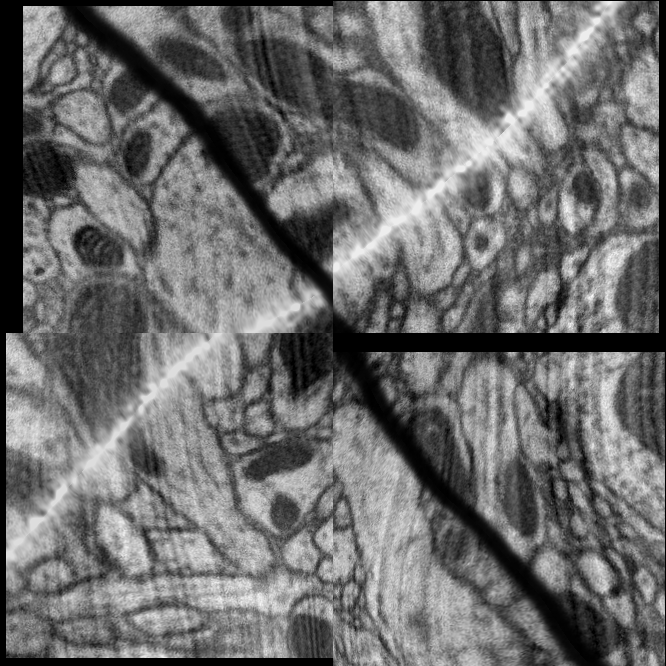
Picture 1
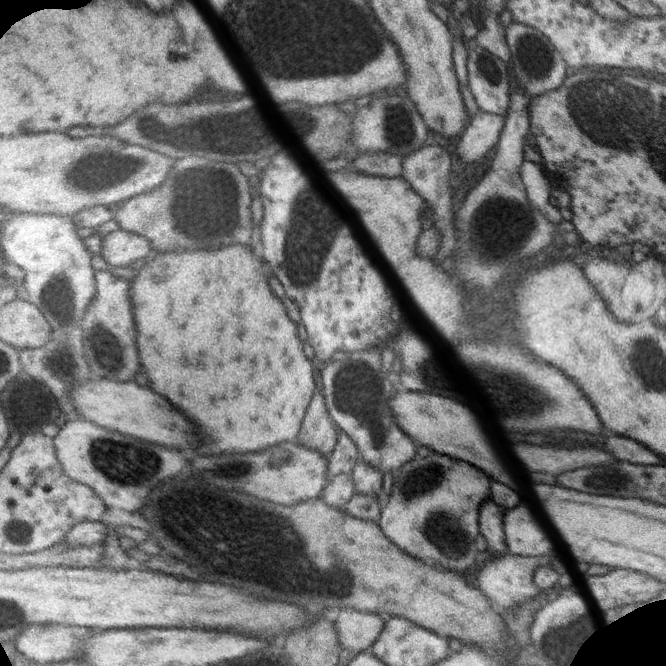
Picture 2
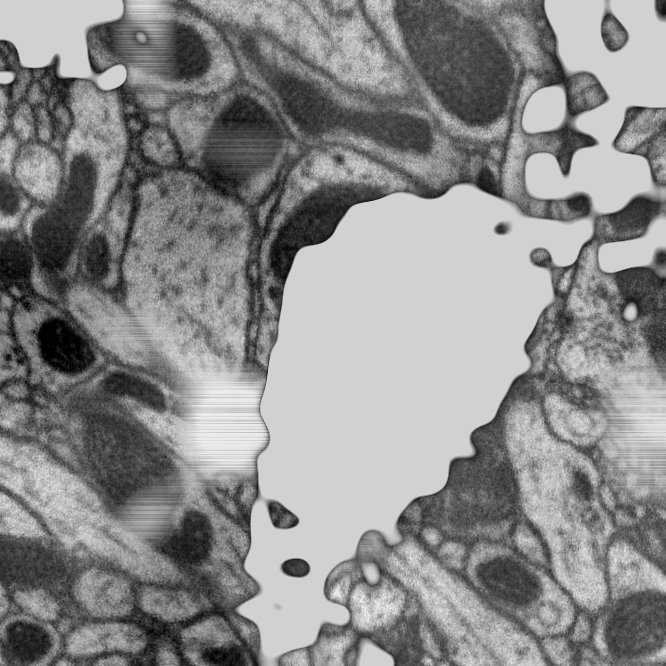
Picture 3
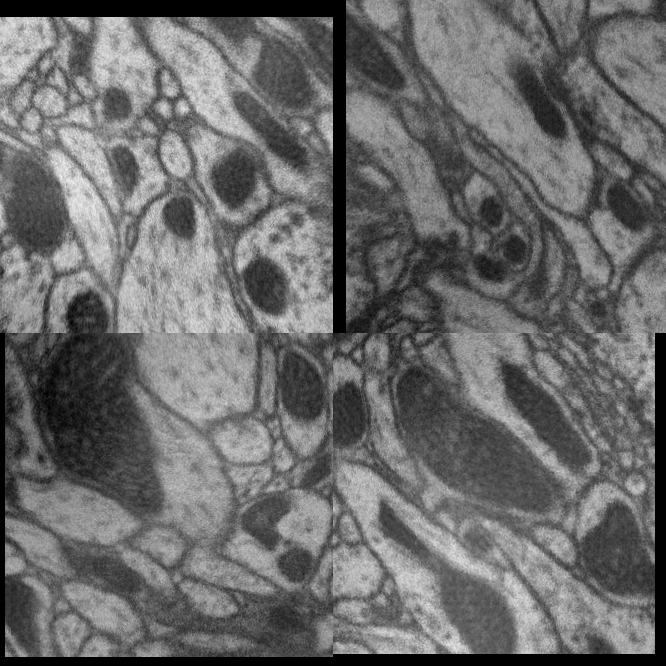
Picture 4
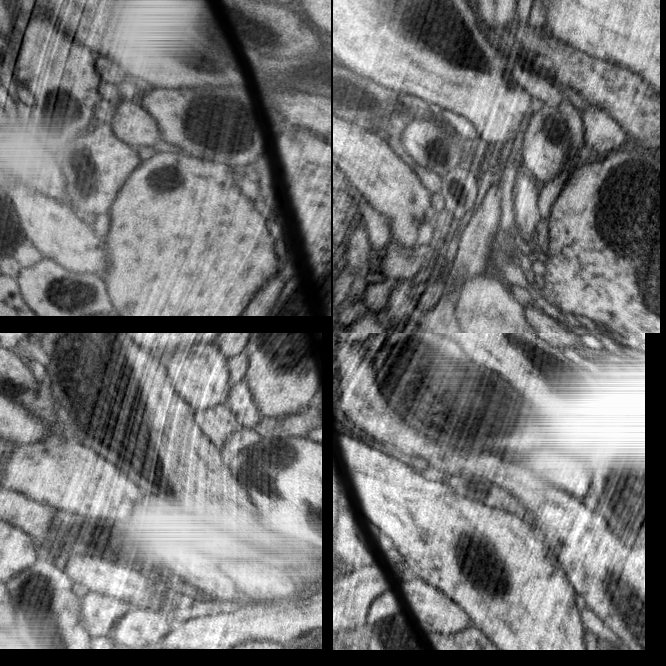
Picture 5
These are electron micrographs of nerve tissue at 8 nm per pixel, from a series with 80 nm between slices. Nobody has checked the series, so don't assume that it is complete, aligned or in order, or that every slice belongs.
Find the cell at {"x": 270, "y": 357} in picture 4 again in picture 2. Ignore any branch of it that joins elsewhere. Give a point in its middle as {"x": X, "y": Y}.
{"x": 315, "y": 429}

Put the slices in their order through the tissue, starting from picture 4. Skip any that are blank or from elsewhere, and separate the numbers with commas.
4, 5, 1, 2, 3

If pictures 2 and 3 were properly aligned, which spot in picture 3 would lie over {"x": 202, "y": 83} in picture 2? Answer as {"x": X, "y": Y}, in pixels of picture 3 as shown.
{"x": 312, "y": 34}

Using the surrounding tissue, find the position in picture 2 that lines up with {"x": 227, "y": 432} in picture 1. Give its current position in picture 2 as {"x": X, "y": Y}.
{"x": 355, "y": 498}

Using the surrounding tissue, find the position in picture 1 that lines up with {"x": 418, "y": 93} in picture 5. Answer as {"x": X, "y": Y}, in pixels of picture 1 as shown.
{"x": 455, "y": 143}

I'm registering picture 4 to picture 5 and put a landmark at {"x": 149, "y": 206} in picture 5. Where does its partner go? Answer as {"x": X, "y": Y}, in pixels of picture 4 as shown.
{"x": 162, "y": 237}

